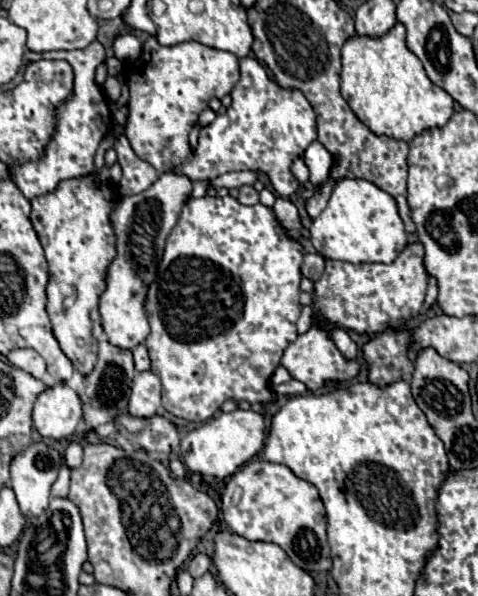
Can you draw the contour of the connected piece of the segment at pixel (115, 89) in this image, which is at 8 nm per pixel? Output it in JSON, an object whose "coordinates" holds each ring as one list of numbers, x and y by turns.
{"coordinates":[[108,76,104,83,103,91,108,100,114,102,121,95,121,84,116,77]]}

